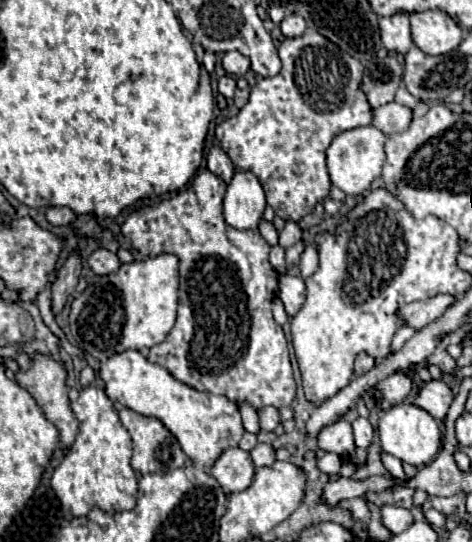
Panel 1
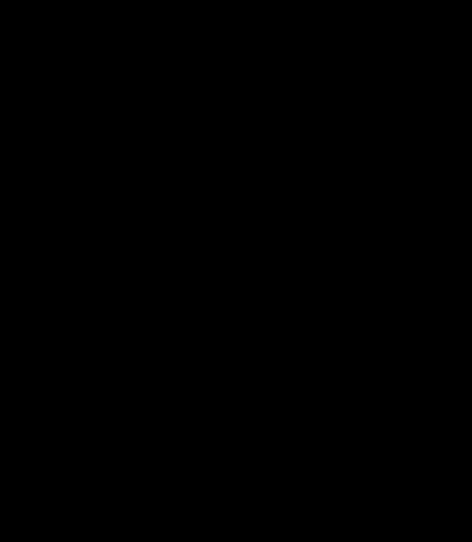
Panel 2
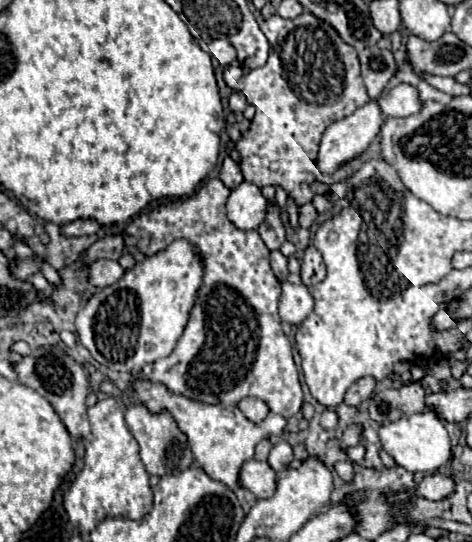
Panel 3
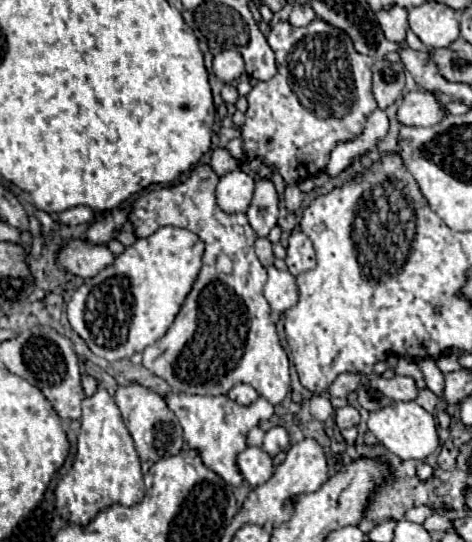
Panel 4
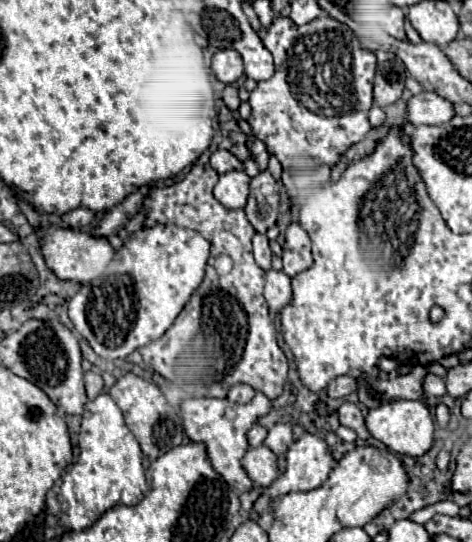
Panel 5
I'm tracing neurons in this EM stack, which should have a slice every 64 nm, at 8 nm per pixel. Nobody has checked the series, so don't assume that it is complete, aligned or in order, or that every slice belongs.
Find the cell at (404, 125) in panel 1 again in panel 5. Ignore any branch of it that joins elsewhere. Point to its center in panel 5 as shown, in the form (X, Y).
(427, 108)

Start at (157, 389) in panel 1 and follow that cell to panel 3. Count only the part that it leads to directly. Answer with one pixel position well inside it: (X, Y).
(222, 439)

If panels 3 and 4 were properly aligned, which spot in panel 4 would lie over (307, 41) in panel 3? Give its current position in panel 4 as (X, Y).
(316, 52)

